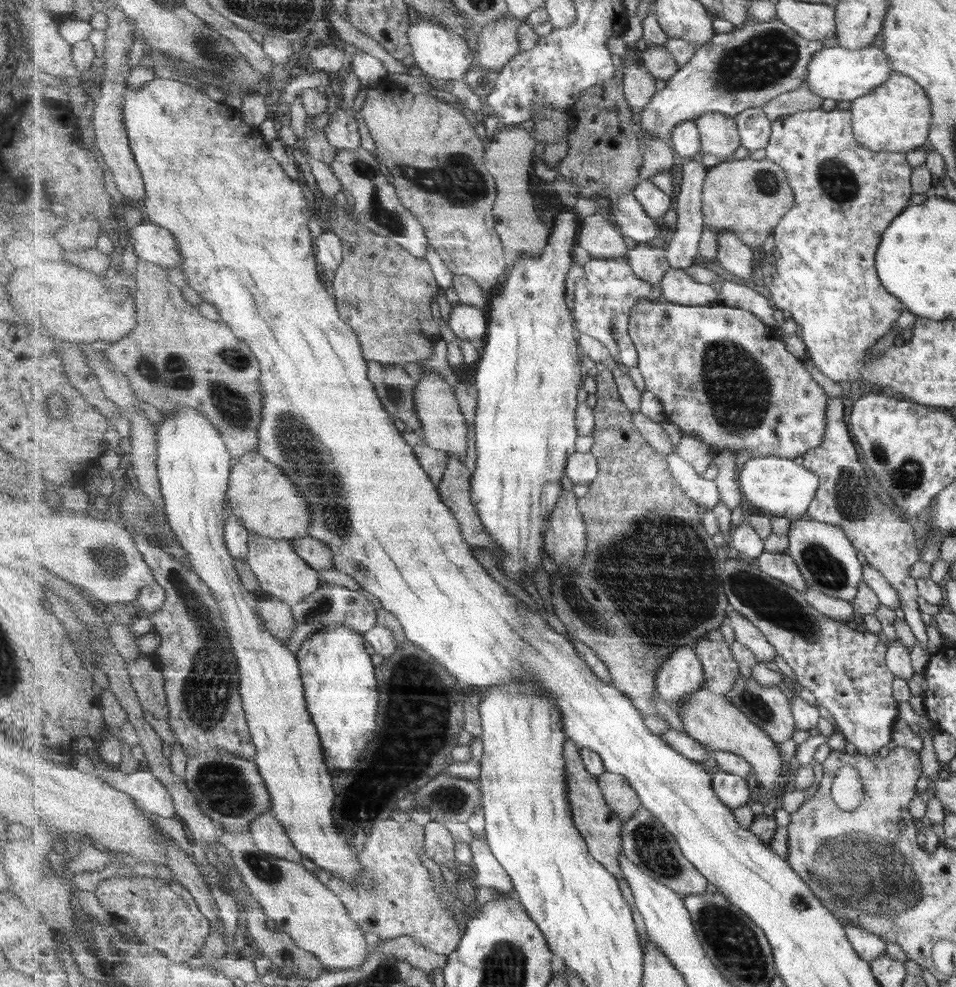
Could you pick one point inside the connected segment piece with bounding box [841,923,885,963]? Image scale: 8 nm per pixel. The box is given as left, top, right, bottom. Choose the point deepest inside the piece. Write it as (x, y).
(867, 946)

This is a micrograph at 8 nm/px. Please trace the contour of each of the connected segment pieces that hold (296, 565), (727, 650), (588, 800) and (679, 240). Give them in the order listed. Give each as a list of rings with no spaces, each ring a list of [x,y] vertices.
[[[251,533],[248,538],[249,566],[259,579],[262,589],[275,599],[286,602],[292,607],[308,598],[320,587],[320,576],[317,569],[311,568],[298,554],[290,539],[277,539]]]
[[[702,638],[695,646],[704,668],[705,686],[717,694],[733,690],[741,672],[729,644]]]
[[[566,740],[564,757],[566,762],[565,778],[567,778],[569,800],[572,804],[573,818],[576,827],[585,837],[588,849],[592,855],[608,868],[617,878],[624,878],[624,870],[620,865],[620,854],[624,852],[622,841],[623,821],[620,816],[608,805],[604,793],[601,791],[598,778],[585,766],[578,744],[573,740]]]
[[[700,160],[697,162],[686,161],[682,169],[682,183],[676,208],[678,223],[676,224],[676,230],[672,234],[673,237],[666,248],[666,255],[673,268],[687,270],[690,266],[697,264],[695,262],[695,256],[699,254],[699,240],[701,240],[703,228],[705,228],[702,198],[709,169]]]

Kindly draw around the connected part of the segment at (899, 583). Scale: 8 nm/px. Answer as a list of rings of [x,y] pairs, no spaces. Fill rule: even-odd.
[[[829,398],[824,410],[827,426],[824,428],[821,445],[803,455],[805,468],[820,476],[820,487],[808,508],[807,517],[838,526],[859,557],[883,575],[899,597],[900,617],[909,626],[915,642],[919,642],[921,649],[926,651],[927,660],[929,660],[932,653],[926,649],[925,627],[916,605],[918,592],[914,578],[909,574],[911,565],[919,559],[919,550],[915,548],[913,540],[913,526],[908,519],[897,514],[896,510],[891,511],[889,507],[883,505],[877,499],[876,493],[871,492],[871,488],[867,488],[867,480],[863,476],[861,464],[857,462],[857,456],[855,456],[855,448],[845,429],[842,408],[841,398]]]

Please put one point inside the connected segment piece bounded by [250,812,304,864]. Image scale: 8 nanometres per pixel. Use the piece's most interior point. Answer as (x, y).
(270, 835)

